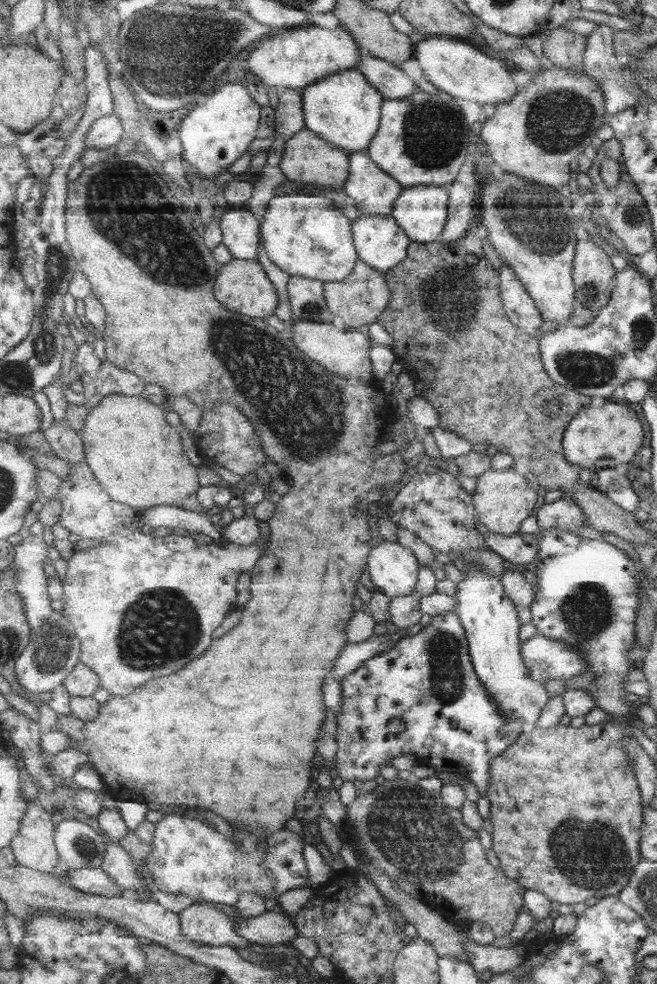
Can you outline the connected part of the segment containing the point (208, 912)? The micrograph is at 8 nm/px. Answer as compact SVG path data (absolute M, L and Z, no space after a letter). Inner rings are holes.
M195 902L181 913L184 936L210 946L250 948L251 942L238 934L234 918L214 906Z

